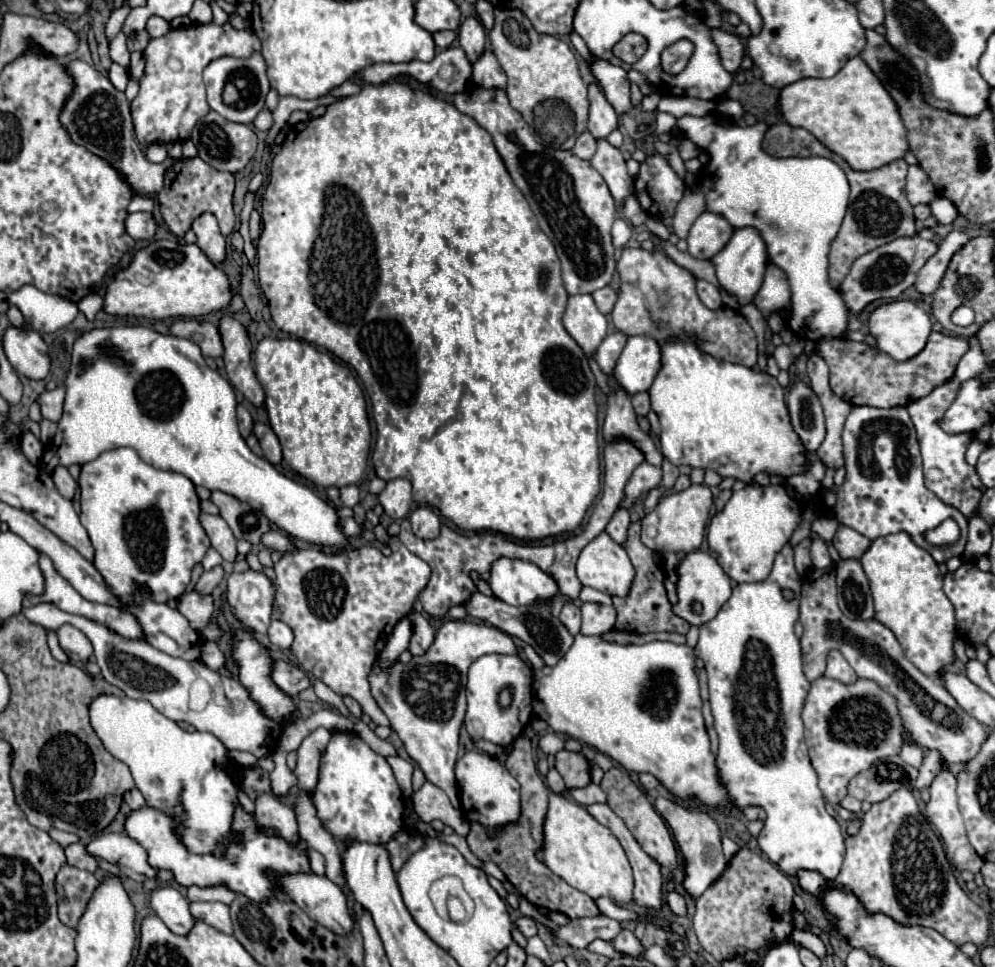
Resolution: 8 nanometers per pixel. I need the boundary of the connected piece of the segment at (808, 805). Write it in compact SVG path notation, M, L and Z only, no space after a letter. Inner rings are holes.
M787 543L775 557L773 563L773 571L769 573L769 577L765 581L757 581L757 583L739 583L733 589L733 595L729 597L729 601L721 607L721 611L717 613L717 617L713 617L709 623L705 623L705 627L699 629L699 643L695 647L695 655L699 659L703 659L705 663L705 671L709 677L709 703L711 703L711 711L713 711L713 719L715 719L715 731L719 735L719 749L717 749L717 757L715 757L715 767L717 767L717 775L719 781L723 783L723 787L727 789L729 801L733 803L733 807L737 809L745 809L749 805L753 807L761 807L767 817L765 817L765 825L757 837L761 851L785 873L795 877L797 871L805 869L805 871L817 871L821 873L825 879L833 881L841 869L843 857L845 857L845 843L843 843L843 833L839 823L825 811L825 801L823 801L823 793L817 787L817 773L811 767L809 755L807 755L807 745L803 743L803 723L801 723L801 707L809 689L809 681L803 675L803 667L801 667L801 647L799 647L799 639L793 633L793 625L799 619L799 597L801 597L801 577L795 571L793 565L793 547L791 543ZM783 589L789 589L793 593L793 599L787 601L783 597Z

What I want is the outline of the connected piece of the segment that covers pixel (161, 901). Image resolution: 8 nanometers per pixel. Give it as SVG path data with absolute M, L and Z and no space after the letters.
M161 887L161 889L157 889L157 891L153 891L153 895L151 895L151 907L153 907L153 911L161 917L161 921L175 933L175 935L189 935L189 931L193 929L193 925L195 925L195 919L193 919L193 915L189 913L189 901L177 891L177 889L173 889L173 887Z

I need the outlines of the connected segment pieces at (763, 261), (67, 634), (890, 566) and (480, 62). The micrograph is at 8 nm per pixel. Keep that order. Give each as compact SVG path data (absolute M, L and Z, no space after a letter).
M751 227L735 231L731 241L711 261L715 265L715 273L717 273L717 281L721 289L733 295L741 307L749 305L763 283L763 275L767 267L767 251L765 251L765 243L761 235L757 235L757 231L753 231Z
M61 625L57 629L57 637L59 637L61 649L71 657L71 661L85 663L91 657L93 647L91 647L89 639L79 629L75 629L73 625Z
M891 533L871 541L859 559L869 579L875 619L889 627L905 651L905 657L925 675L937 677L939 671L953 661L955 613L943 593L943 577L935 559L915 545L909 533Z
M487 49L473 63L473 81L481 87L501 87L505 89L505 73L497 61L497 57Z

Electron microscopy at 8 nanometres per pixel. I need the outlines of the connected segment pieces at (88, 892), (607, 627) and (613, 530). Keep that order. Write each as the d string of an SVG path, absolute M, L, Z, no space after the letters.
M63 865L57 873L57 907L59 907L59 919L71 927L77 929L79 919L83 917L95 889L99 887L99 881L93 873Z
M583 603L581 605L583 635L603 635L613 629L615 611L613 605L599 605L599 603Z
M619 507L619 509L613 513L611 521L607 523L605 533L607 533L613 541L623 543L623 541L625 541L625 535L627 535L627 527L629 527L629 513L627 513L625 507Z

